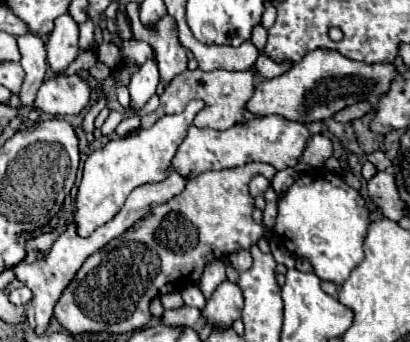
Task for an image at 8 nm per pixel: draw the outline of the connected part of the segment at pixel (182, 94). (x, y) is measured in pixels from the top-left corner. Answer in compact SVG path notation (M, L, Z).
M255 67L245 69L245 71L217 69L217 71L209 71L209 73L205 73L201 69L183 71L183 73L179 73L179 77L175 77L171 81L167 91L161 95L161 105L157 107L157 111L141 117L141 127L151 127L159 117L163 117L167 113L181 113L191 99L203 99L207 103L207 107L195 117L195 125L197 127L209 127L209 129L219 129L219 131L229 129L229 127L243 121L245 105L251 99L251 93L255 91L257 83L259 83L259 73L257 73Z

